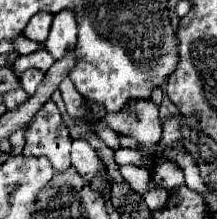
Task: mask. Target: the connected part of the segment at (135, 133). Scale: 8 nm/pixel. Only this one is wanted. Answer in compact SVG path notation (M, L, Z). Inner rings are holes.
M146 100L142 104L132 104L130 112L134 114L134 120L126 120L126 116L132 114L118 114L118 116L106 114L106 122L110 124L112 130L136 138L142 144L140 152L144 154L146 160L150 160L152 156L148 154L148 148L158 144L162 138L162 122L158 118L158 108L152 100Z

